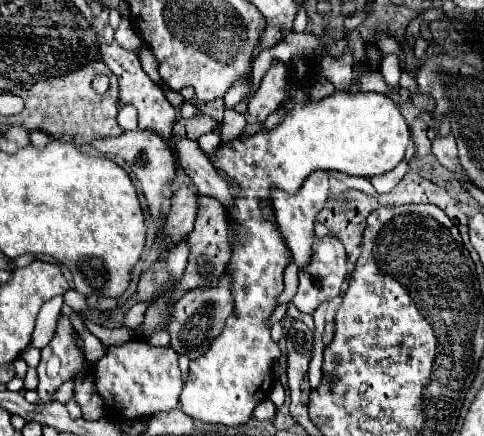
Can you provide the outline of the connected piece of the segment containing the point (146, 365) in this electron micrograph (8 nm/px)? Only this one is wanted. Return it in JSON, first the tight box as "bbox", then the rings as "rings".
{"bbox":[93,338,183,420],"rings":[[[131,338],[123,346],[109,346],[105,356],[93,366],[95,384],[113,420],[139,420],[149,418],[163,410],[179,406],[183,380],[173,348],[149,346],[143,338]]]}

